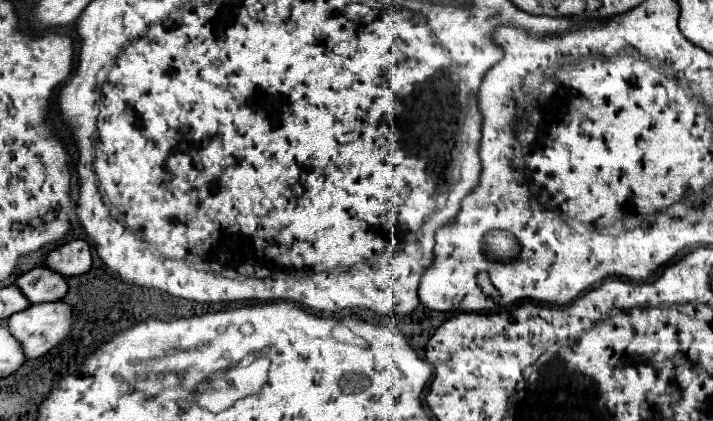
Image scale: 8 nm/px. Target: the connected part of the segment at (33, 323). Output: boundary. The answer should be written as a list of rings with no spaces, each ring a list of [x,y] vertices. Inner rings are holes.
[[[63,300],[43,302],[13,314],[7,326],[11,334],[21,340],[27,358],[39,358],[71,334],[75,326],[73,316],[75,312],[71,312],[71,306],[63,304]]]

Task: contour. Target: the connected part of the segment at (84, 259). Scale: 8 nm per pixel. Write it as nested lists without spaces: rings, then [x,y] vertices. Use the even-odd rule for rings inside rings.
[[[71,240],[47,256],[47,266],[63,276],[79,276],[91,270],[91,246],[85,240]]]

